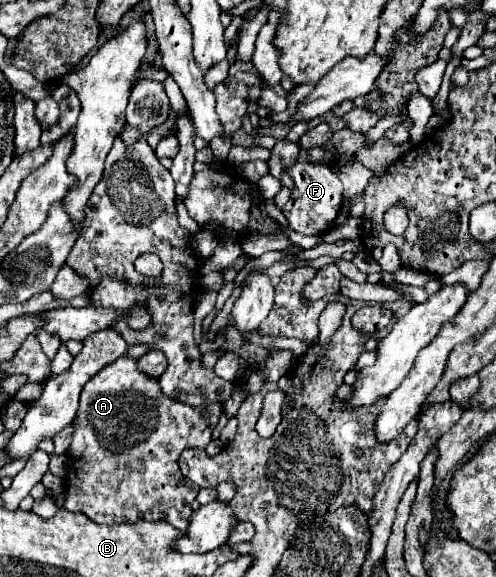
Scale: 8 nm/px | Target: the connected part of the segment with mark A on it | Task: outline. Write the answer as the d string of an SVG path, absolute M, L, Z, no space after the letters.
M122 356L114 360L110 366L102 368L82 390L80 408L74 422L74 440L66 454L69 463L64 508L70 512L82 512L98 524L164 520L180 532L186 530L192 514L192 502L200 488L182 478L182 472L178 470L178 456L186 448L206 448L206 444L212 440L212 430L218 424L220 414L222 404L218 402L194 408L168 398L162 394L158 380L146 376L138 368L136 358Z

